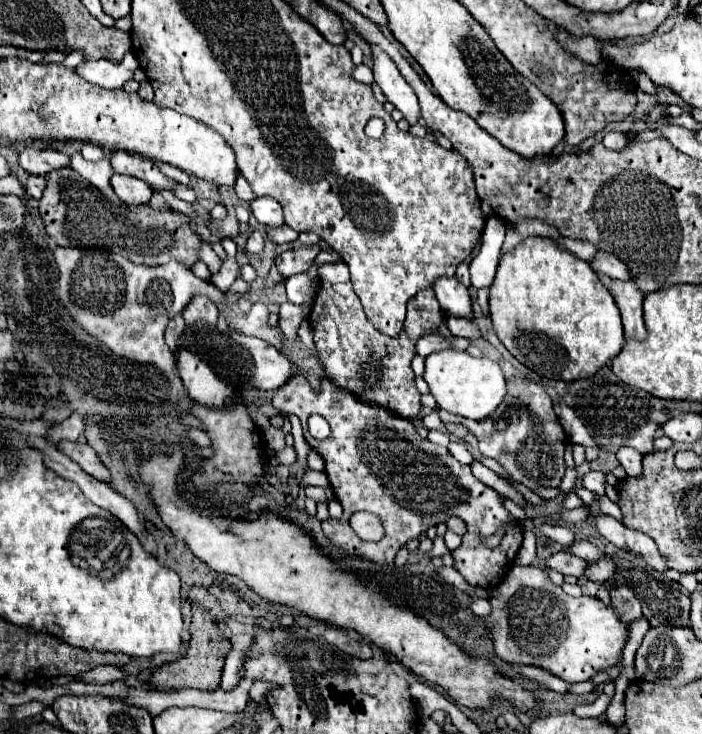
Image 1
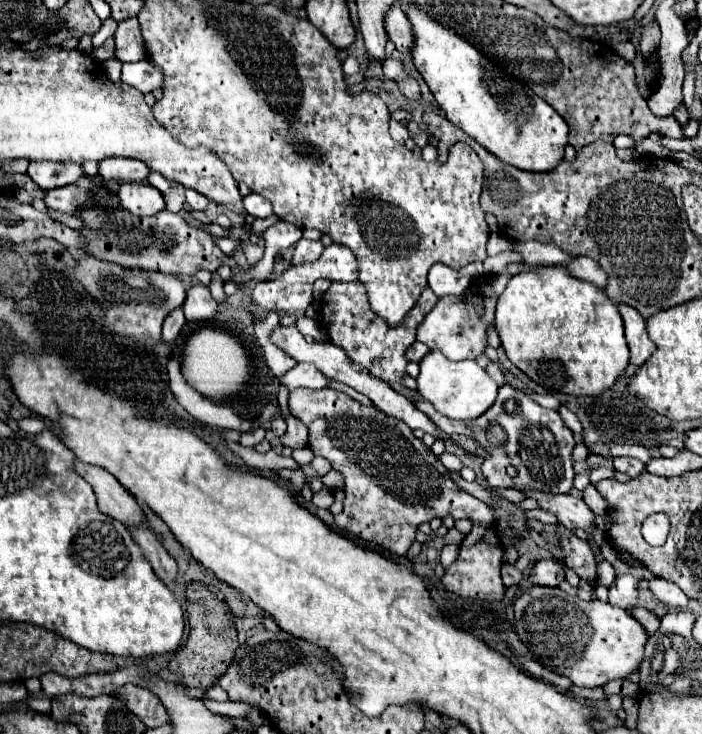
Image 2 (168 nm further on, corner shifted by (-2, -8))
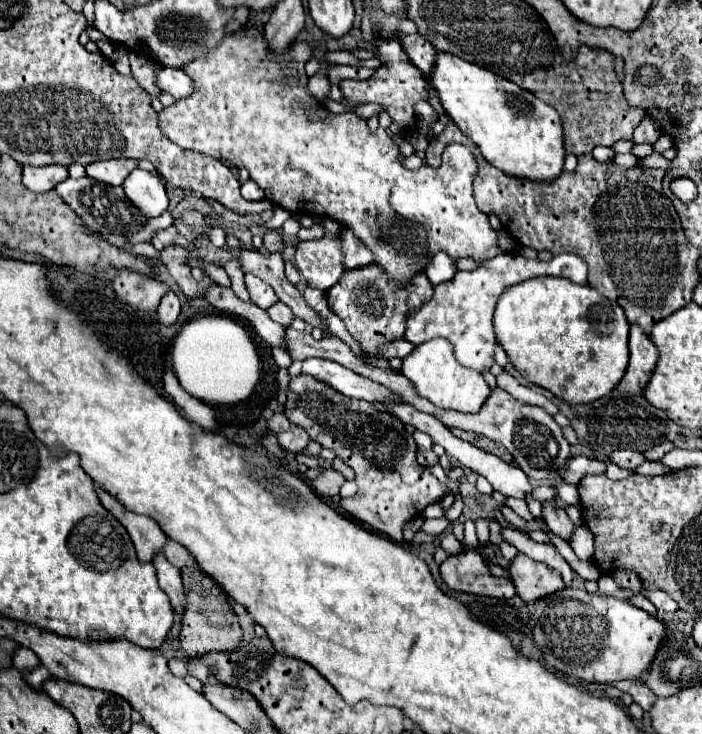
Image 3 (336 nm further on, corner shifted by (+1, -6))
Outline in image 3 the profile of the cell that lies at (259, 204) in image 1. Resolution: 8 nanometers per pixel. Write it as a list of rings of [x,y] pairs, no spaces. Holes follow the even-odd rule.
[[[251,179],[241,185],[241,195],[243,195],[247,201],[259,201],[259,199],[265,197],[263,191],[257,187],[257,183],[253,183]]]

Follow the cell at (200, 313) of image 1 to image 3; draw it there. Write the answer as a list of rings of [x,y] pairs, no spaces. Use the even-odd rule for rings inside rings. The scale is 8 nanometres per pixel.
[[[169,245],[169,247],[161,249],[161,253],[159,253],[159,263],[163,263],[167,267],[171,277],[177,281],[179,289],[187,297],[199,297],[201,289],[199,289],[197,281],[191,277],[191,267],[189,267],[187,259],[189,259],[189,251],[179,245]]]

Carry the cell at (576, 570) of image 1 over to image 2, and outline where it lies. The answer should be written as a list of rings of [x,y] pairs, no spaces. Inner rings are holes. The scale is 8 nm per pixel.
[[[540,559],[530,569],[530,581],[534,585],[556,587],[564,581],[564,565],[556,559]]]

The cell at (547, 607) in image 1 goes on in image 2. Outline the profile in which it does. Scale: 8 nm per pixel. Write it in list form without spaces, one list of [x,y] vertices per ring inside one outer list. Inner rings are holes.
[[[532,585],[512,603],[514,611],[514,631],[518,639],[528,645],[528,651],[532,657],[548,667],[550,671],[568,677],[578,687],[602,687],[612,679],[624,679],[632,671],[638,669],[642,657],[644,657],[644,643],[648,639],[642,625],[624,609],[614,607],[610,603],[602,603],[598,599],[592,601],[580,601],[578,597],[572,597],[558,587],[542,587]]]

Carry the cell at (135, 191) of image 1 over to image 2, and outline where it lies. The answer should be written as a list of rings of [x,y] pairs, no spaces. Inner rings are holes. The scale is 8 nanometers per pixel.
[[[124,183],[124,185],[120,185],[118,197],[120,197],[122,207],[126,211],[138,215],[138,217],[156,215],[158,211],[164,209],[162,193],[156,187],[152,187],[152,185],[132,185],[132,183]]]

